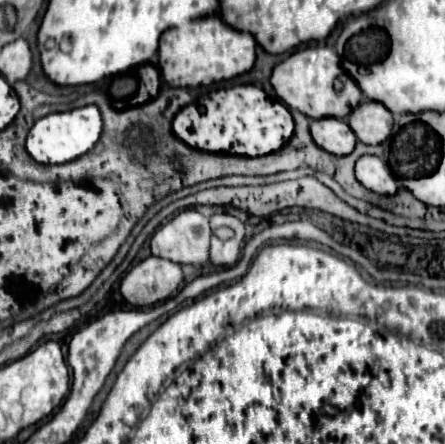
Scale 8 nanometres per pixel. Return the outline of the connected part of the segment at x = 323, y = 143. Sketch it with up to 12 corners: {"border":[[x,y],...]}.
{"border":[[334,117],[310,123],[312,139],[332,155],[350,155],[356,135]]}

